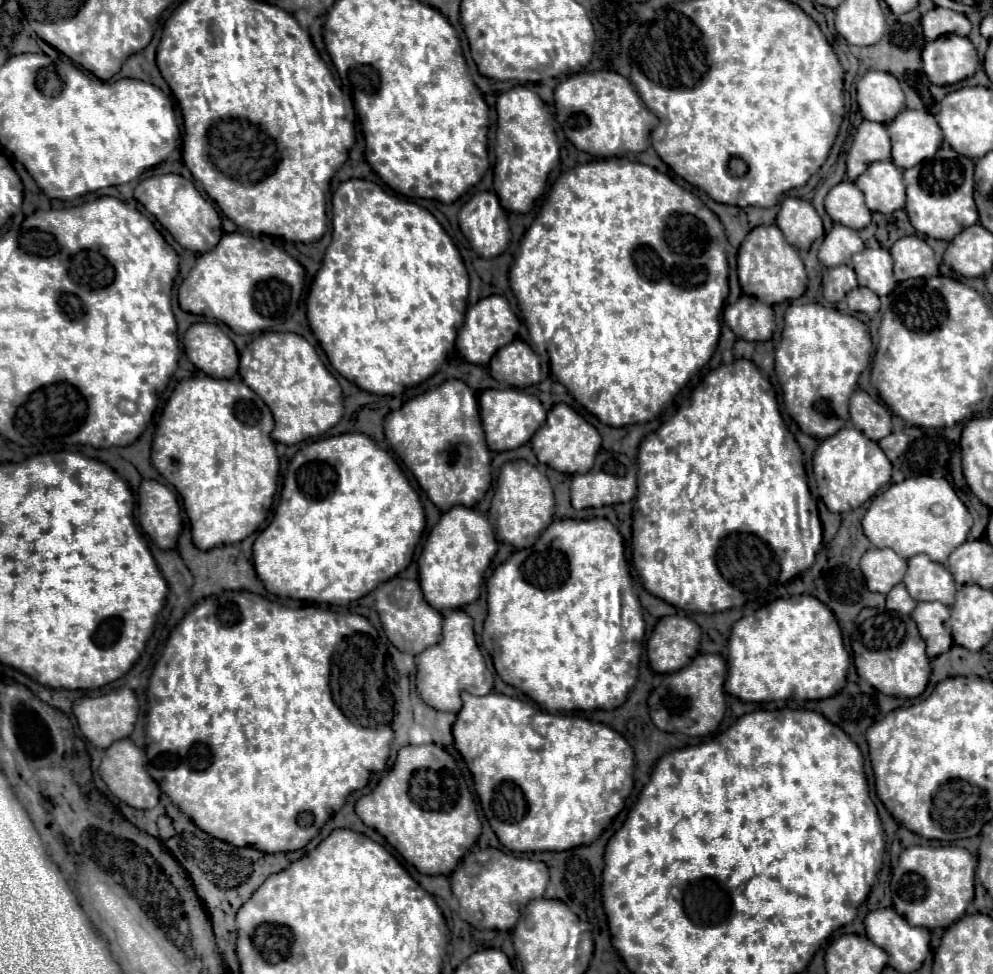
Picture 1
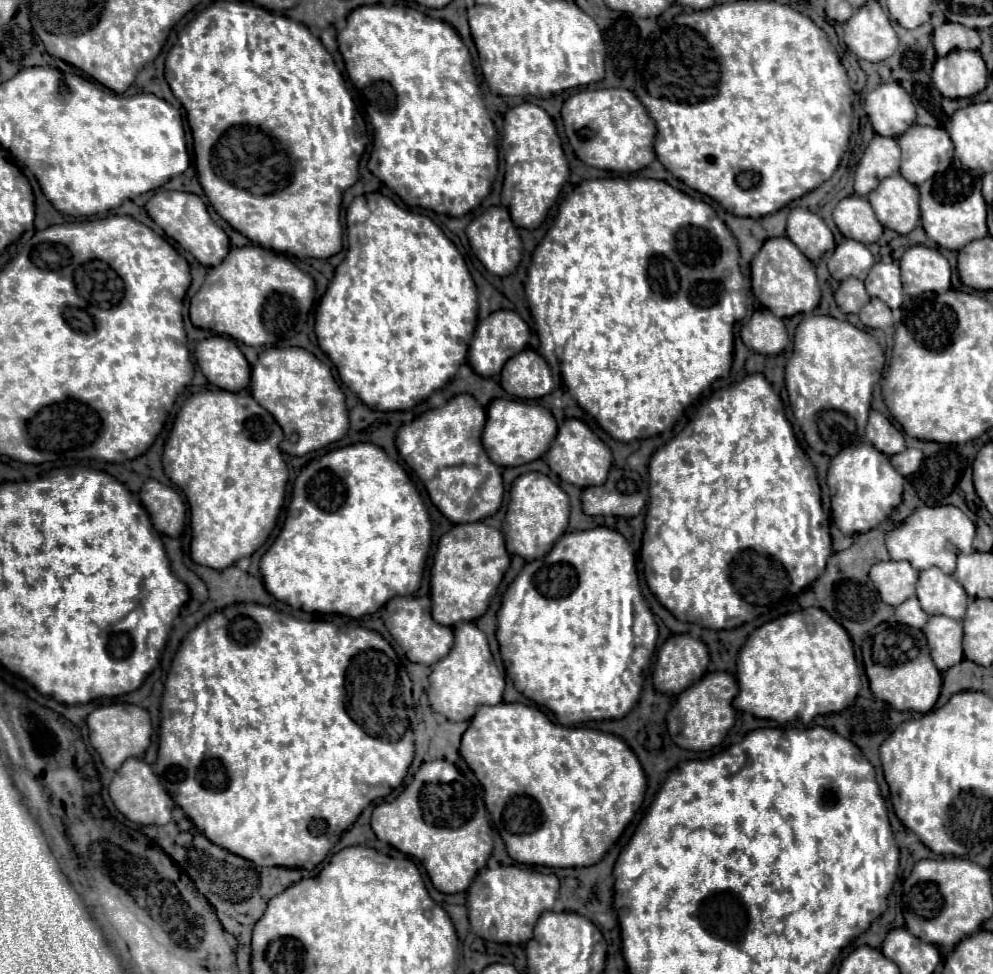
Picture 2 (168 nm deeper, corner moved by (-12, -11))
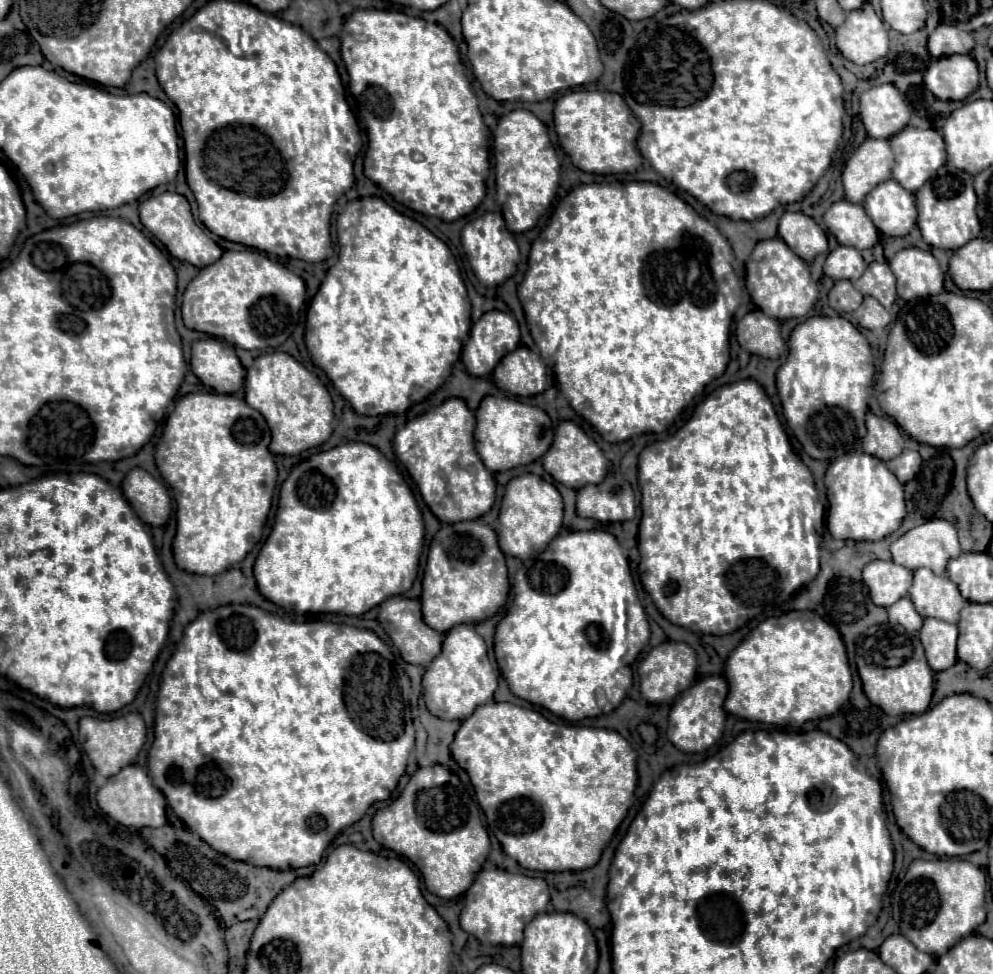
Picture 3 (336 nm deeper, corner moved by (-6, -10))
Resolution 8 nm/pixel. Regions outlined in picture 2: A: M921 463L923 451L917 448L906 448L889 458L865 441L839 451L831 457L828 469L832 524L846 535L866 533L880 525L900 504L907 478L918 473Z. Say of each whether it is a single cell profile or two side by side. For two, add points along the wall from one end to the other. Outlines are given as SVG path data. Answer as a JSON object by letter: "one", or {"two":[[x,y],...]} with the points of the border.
{"A":{"two":[[890,458],[889,462],[902,475],[907,477]]}}

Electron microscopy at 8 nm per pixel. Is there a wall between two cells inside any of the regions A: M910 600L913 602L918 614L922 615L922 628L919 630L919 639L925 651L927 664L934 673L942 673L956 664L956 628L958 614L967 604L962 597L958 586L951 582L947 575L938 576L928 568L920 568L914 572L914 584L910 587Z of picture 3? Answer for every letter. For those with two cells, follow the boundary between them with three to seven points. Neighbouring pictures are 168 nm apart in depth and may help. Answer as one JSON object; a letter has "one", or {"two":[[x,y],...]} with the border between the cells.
{"A":{"two":[[922,618],[930,615],[955,624]]}}

